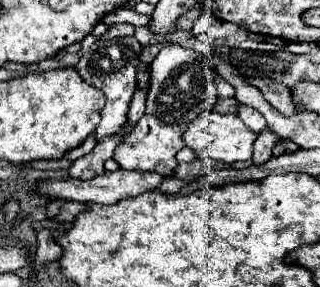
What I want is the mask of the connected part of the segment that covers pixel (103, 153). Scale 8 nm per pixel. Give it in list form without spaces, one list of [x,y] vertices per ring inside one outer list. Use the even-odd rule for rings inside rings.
[[[115,136],[103,138],[87,156],[73,162],[73,166],[69,168],[69,176],[79,180],[91,180],[101,176],[105,172],[103,164],[113,156],[113,150],[117,144],[121,144],[121,138],[115,138]]]

